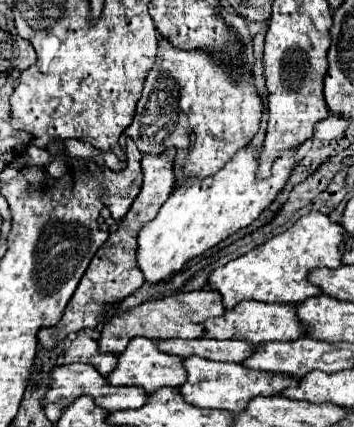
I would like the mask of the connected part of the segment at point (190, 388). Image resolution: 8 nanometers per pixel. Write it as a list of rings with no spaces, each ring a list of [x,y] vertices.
[[[188,357],[182,361],[186,369],[186,383],[178,387],[184,401],[196,407],[208,407],[208,409],[226,409],[226,411],[240,411],[246,407],[246,403],[256,395],[280,395],[286,387],[298,381],[294,377],[268,373],[268,371],[254,371],[246,369],[240,363],[220,363],[220,361],[208,361],[204,357]]]

